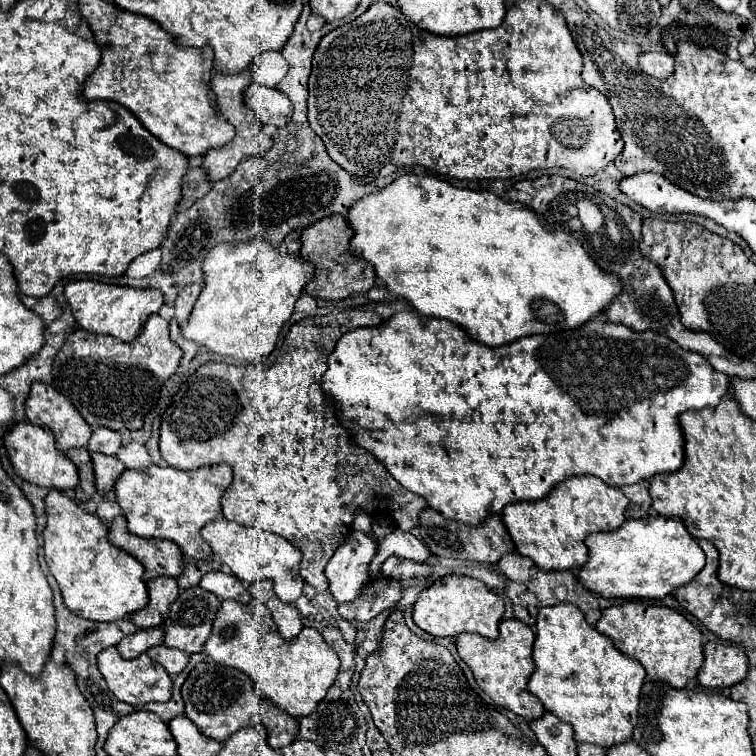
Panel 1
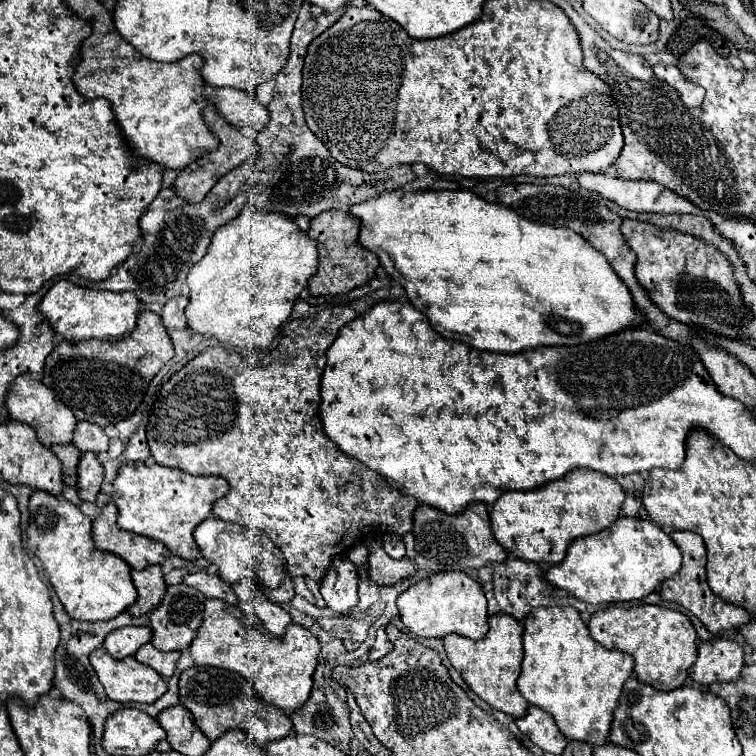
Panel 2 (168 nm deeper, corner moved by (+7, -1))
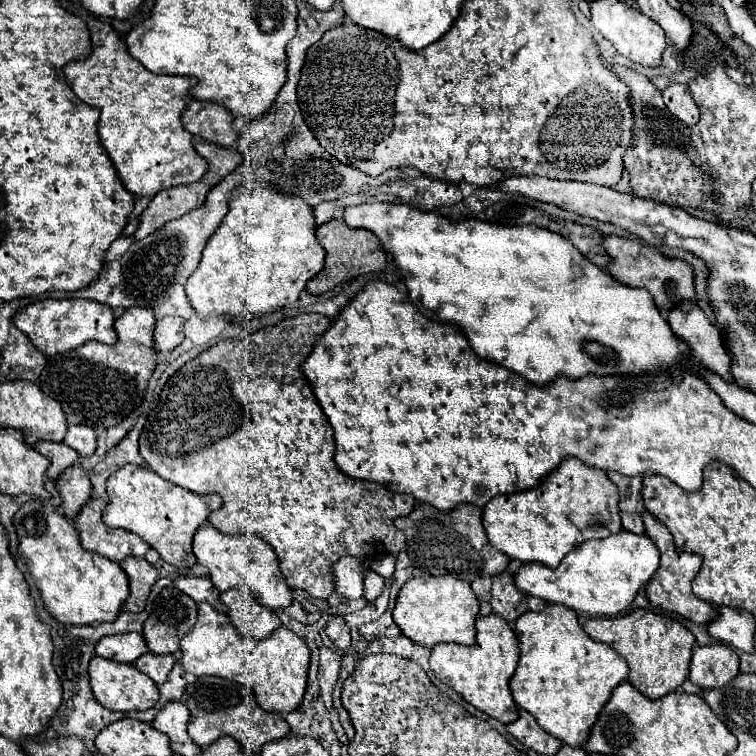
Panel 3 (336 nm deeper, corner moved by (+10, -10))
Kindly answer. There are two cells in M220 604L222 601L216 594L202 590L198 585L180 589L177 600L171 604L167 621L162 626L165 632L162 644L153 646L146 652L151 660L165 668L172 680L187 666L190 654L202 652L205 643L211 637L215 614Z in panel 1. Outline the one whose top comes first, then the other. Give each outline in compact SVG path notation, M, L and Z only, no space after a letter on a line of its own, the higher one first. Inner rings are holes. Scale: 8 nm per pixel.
M198 585L180 589L177 600L171 604L167 621L162 626L165 632L162 643L167 648L182 650L187 655L201 653L205 643L211 637L215 614L217 614L220 604L222 601L216 594L202 590Z
M163 643L149 648L146 653L151 660L165 668L172 680L184 670L190 657L186 652L176 648L167 648Z

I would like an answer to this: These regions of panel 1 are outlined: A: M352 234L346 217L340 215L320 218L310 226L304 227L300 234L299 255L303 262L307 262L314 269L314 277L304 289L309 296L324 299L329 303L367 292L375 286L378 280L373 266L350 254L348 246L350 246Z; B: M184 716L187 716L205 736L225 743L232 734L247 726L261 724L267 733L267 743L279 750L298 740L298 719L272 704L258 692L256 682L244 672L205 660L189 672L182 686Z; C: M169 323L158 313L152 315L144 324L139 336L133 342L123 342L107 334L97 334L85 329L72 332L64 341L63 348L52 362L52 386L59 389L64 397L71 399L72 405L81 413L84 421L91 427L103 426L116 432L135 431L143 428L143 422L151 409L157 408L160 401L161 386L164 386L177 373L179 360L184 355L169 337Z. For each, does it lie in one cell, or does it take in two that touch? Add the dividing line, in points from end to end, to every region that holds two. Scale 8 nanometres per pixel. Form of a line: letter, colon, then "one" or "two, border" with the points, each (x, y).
A: one
B: one
C: one

